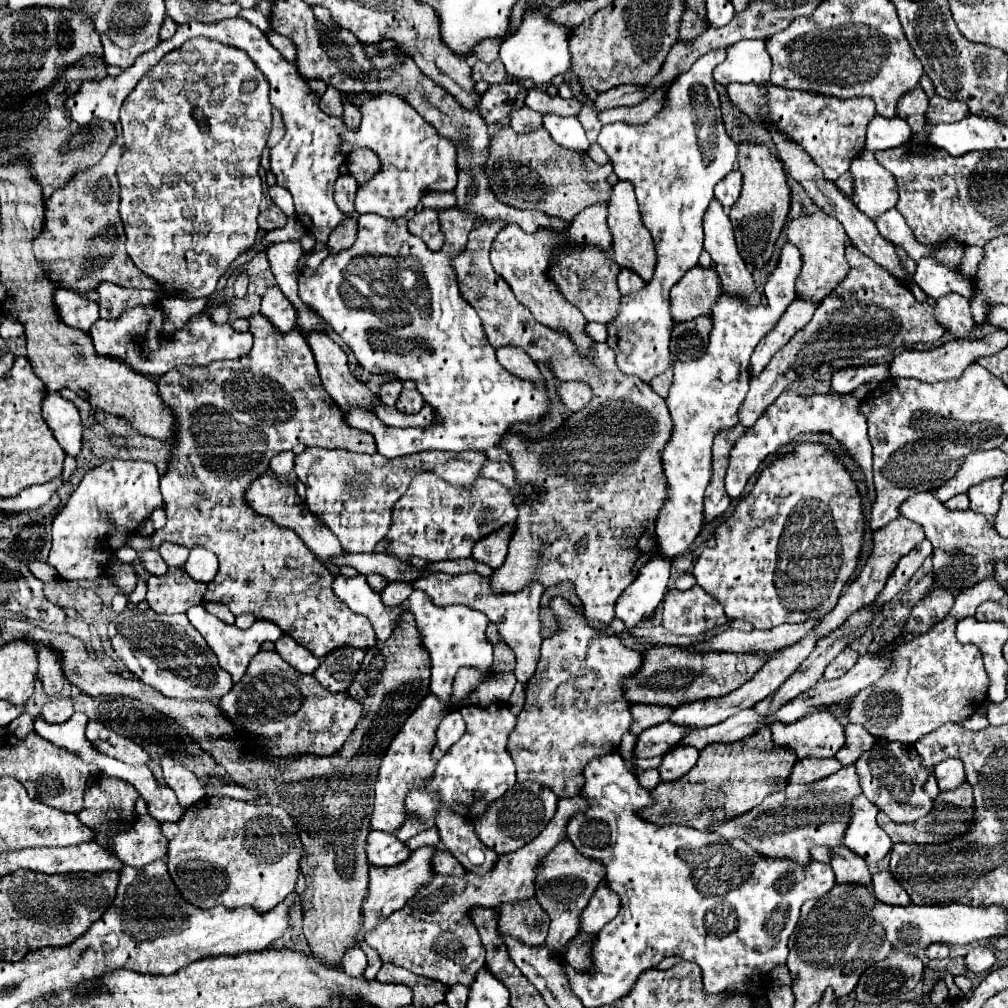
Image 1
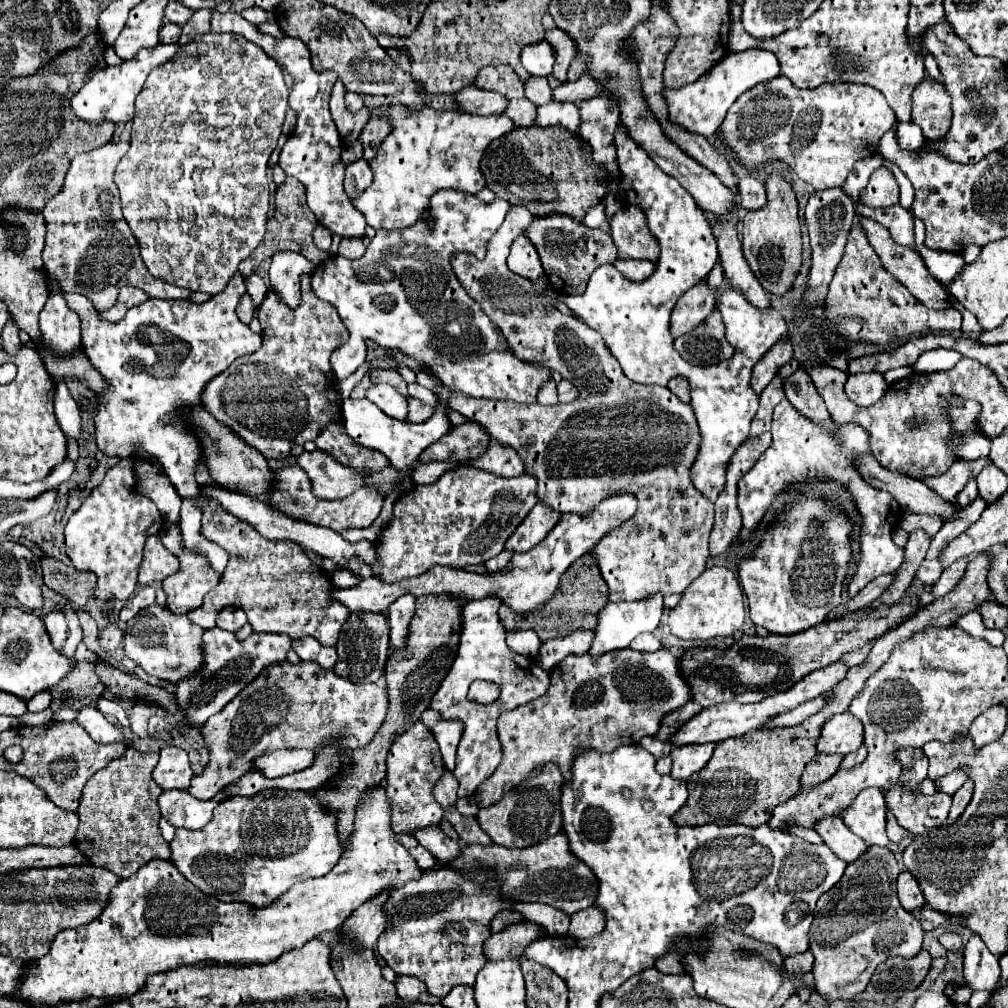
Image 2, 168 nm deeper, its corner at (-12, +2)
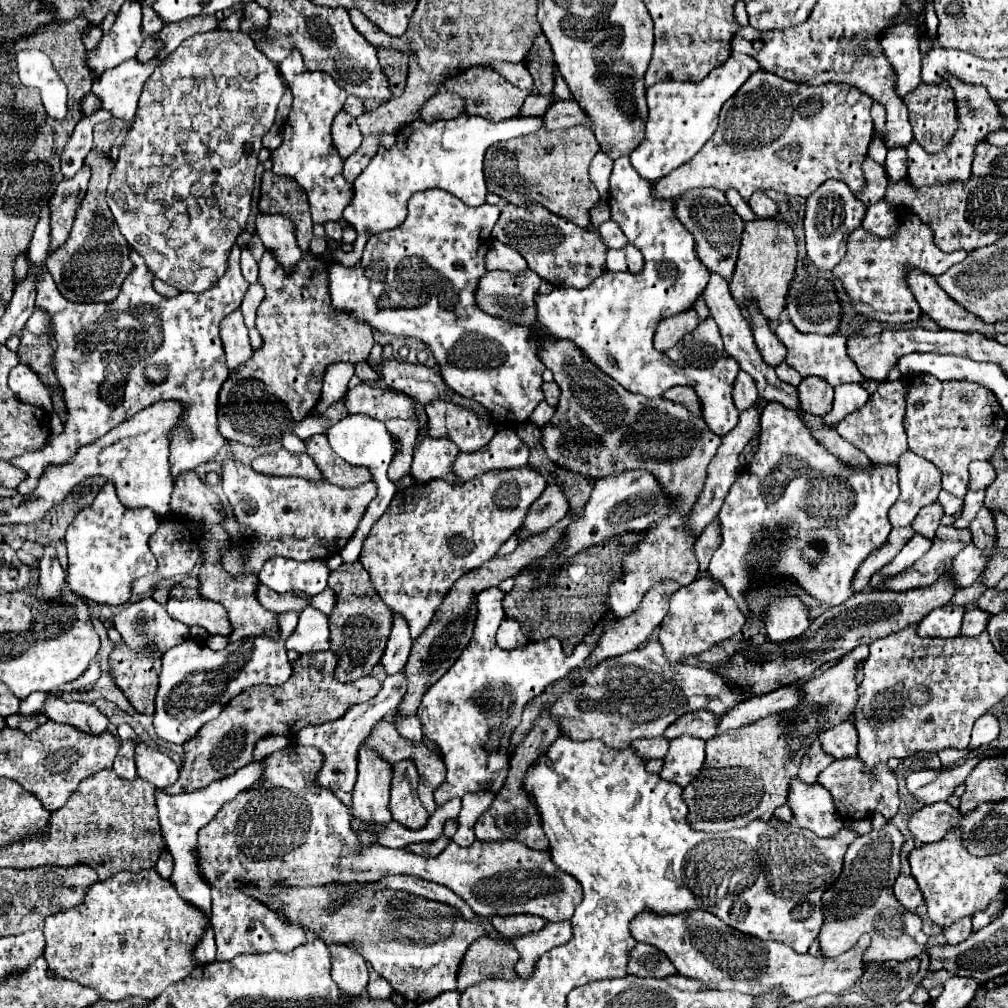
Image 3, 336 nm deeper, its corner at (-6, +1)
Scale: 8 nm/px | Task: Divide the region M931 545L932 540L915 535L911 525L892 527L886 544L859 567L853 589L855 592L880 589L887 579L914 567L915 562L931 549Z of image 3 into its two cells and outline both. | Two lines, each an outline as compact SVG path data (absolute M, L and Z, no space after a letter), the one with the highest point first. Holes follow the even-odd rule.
M911 525L905 527L892 527L886 544L875 551L874 555L869 556L863 562L856 573L853 589L855 592L864 592L868 589L868 582L875 572L878 572L885 564L891 562L899 552L905 547L908 540L915 535Z
M914 535L911 537L911 540L907 541L905 547L891 562L873 574L873 577L869 579L868 589L880 589L882 583L887 579L907 571L909 567L914 567L915 562L931 549L931 545L933 545L932 540L928 540L924 536Z

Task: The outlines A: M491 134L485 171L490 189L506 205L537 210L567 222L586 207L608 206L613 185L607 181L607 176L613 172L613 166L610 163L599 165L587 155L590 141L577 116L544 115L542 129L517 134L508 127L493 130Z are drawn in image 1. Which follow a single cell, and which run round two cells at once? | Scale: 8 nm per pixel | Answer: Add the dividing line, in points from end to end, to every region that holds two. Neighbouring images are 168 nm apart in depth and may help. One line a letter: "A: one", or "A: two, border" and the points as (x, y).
A: two, border (543, 128), (559, 144), (585, 152)

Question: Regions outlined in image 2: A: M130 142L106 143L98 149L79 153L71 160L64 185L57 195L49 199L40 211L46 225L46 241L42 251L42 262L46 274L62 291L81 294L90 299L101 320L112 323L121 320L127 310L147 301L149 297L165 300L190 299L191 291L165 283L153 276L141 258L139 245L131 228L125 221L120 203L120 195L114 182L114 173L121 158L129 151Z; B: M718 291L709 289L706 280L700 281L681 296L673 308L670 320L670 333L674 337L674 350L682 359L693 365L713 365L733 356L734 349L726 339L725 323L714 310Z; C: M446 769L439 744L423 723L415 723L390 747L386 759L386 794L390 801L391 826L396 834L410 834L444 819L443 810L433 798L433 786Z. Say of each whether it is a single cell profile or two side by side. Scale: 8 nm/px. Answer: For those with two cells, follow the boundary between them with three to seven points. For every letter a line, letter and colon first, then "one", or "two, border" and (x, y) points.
A: two, border (149, 296), (140, 288), (128, 285), (119, 291), (113, 306), (98, 312)
B: two, border (714, 310), (695, 327), (675, 339)
C: one

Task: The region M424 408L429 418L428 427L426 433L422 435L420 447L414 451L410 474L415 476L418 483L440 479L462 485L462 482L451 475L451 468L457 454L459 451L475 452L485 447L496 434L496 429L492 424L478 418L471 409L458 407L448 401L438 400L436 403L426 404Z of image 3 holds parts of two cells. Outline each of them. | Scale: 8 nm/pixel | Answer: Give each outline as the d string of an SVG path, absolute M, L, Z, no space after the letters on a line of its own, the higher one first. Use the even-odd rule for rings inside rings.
M441 400L424 408L429 418L427 437L452 440L461 452L475 452L485 447L496 434L494 426L478 418L471 409Z
M424 434L420 444L414 451L410 470L418 483L440 479L462 485L462 482L451 475L453 462L459 453L459 448L452 440L432 439Z

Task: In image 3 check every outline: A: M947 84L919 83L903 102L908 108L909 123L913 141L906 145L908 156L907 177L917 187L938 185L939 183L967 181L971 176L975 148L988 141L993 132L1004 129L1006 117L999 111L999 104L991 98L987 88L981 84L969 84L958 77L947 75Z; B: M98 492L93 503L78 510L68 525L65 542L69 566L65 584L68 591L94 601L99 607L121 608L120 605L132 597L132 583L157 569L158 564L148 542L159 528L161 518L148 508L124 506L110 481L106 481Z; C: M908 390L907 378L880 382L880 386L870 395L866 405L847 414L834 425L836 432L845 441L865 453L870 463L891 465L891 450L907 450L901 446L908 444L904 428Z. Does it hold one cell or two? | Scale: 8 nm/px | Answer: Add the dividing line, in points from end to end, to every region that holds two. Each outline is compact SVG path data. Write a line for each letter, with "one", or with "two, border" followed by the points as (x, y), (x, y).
A: two, border (947, 84), (953, 94), (957, 122), (950, 140), (936, 152), (929, 152), (913, 141)
B: one
C: one

